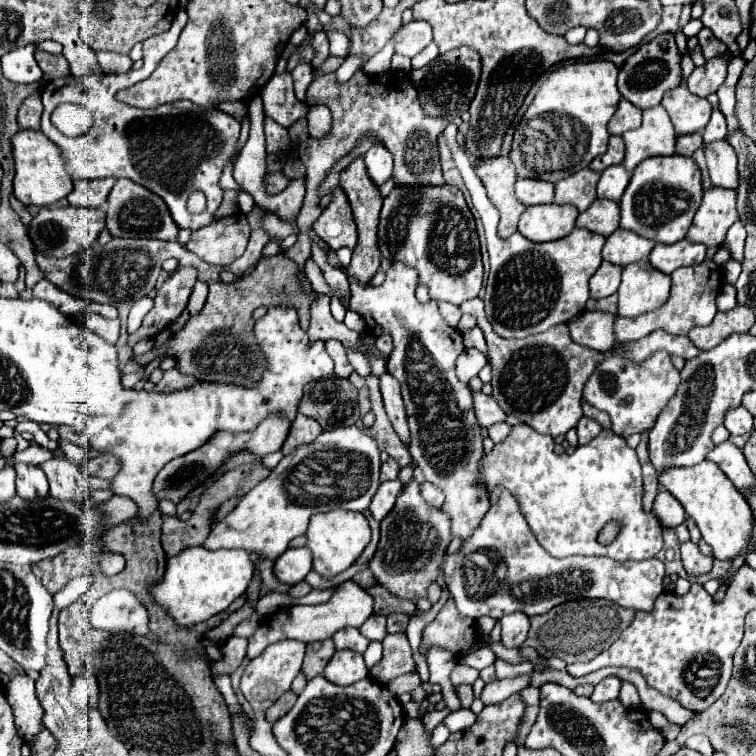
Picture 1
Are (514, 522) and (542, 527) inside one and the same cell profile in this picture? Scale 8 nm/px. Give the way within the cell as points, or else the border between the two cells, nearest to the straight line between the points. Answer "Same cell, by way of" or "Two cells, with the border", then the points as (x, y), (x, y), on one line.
Two cells, with the border (512, 495), (516, 497), (519, 509), (527, 520), (529, 529), (537, 538), (539, 545), (542, 545), (551, 554)

